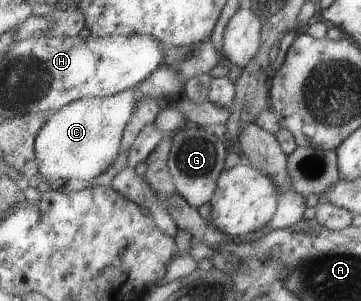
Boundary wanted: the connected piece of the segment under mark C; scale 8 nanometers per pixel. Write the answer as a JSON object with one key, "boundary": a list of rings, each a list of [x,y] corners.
{"boundary":[[[160,67],[138,86],[118,93],[111,97],[85,98],[74,101],[59,110],[53,117],[47,119],[46,124],[39,130],[35,140],[36,158],[39,174],[42,179],[47,179],[53,184],[68,182],[68,180],[94,180],[106,170],[114,166],[122,148],[122,141],[126,126],[129,125],[133,112],[137,109],[138,101],[146,97],[158,97],[164,103],[165,96],[176,96],[186,83],[180,73],[169,67]]]}

